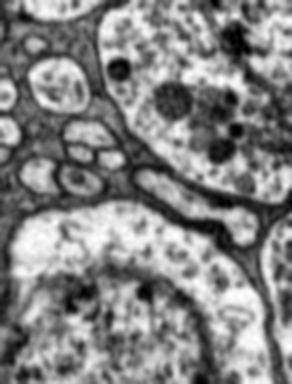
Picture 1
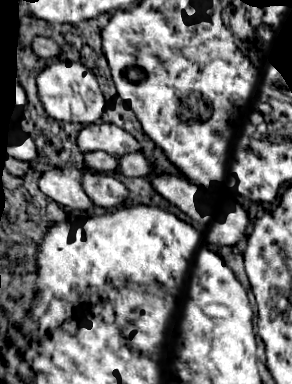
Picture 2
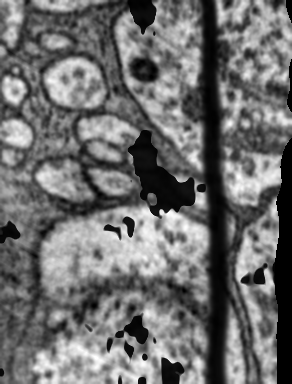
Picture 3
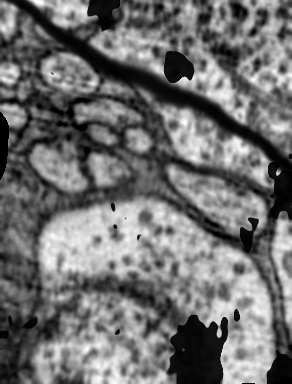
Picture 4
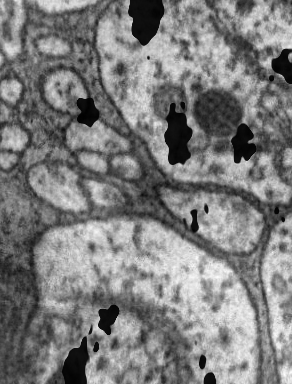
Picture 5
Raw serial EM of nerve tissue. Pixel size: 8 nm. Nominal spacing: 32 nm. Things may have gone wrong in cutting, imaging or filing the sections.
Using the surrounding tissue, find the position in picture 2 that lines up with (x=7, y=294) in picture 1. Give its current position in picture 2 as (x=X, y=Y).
(x=25, y=295)

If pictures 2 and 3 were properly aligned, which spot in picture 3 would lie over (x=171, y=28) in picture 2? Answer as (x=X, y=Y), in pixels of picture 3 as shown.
(x=179, y=29)

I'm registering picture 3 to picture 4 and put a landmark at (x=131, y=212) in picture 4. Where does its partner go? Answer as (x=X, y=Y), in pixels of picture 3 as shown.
(x=148, y=219)

